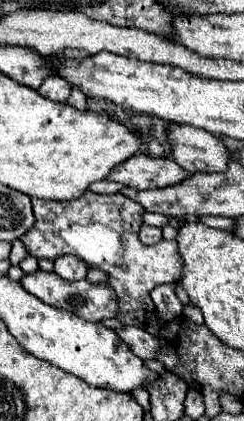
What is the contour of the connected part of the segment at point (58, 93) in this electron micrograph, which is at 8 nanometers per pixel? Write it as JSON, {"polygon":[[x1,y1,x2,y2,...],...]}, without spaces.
{"polygon":[[49,75,45,77,45,81,41,83,41,87,37,89,37,93,41,93,43,97,51,99,51,101,57,101,57,103,65,103,69,99,69,93,71,93,71,87,67,85,65,79,57,79,57,75]]}

